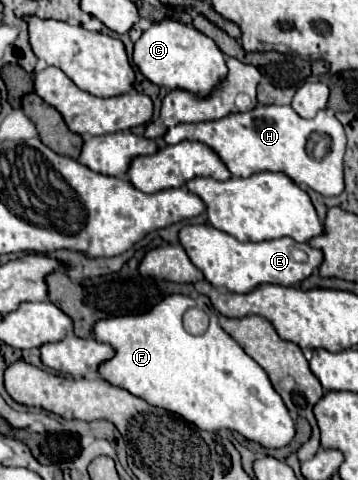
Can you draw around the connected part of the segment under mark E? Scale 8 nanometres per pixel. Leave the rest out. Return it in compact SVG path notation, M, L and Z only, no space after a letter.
M187 224L179 230L179 242L185 248L191 262L203 272L205 280L215 288L225 288L229 292L247 294L261 284L295 286L311 276L323 262L323 252L311 248L309 244L297 244L291 238L277 238L265 242L239 242L233 236L219 232L213 226Z

